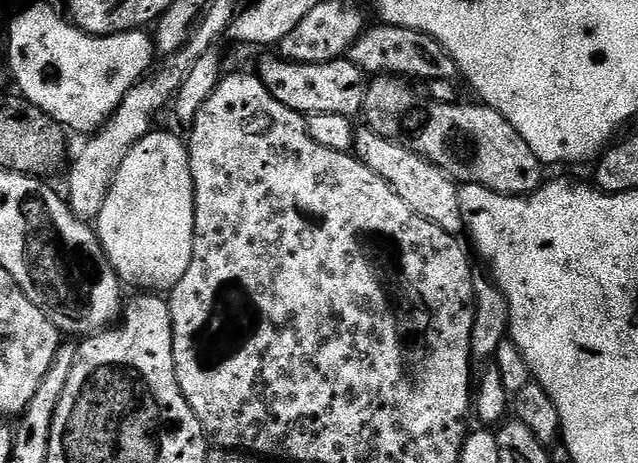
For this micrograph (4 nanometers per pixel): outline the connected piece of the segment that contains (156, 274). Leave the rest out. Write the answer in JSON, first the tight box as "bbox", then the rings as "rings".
{"bbox":[97,128,195,292],"rings":[[[159,128],[145,135],[133,147],[109,188],[109,196],[105,196],[97,229],[103,252],[119,275],[120,282],[128,287],[140,286],[138,289],[143,292],[170,292],[175,289],[181,276],[185,276],[185,268],[189,268],[195,235],[195,185],[191,179],[187,143],[182,137],[166,134]]]}

